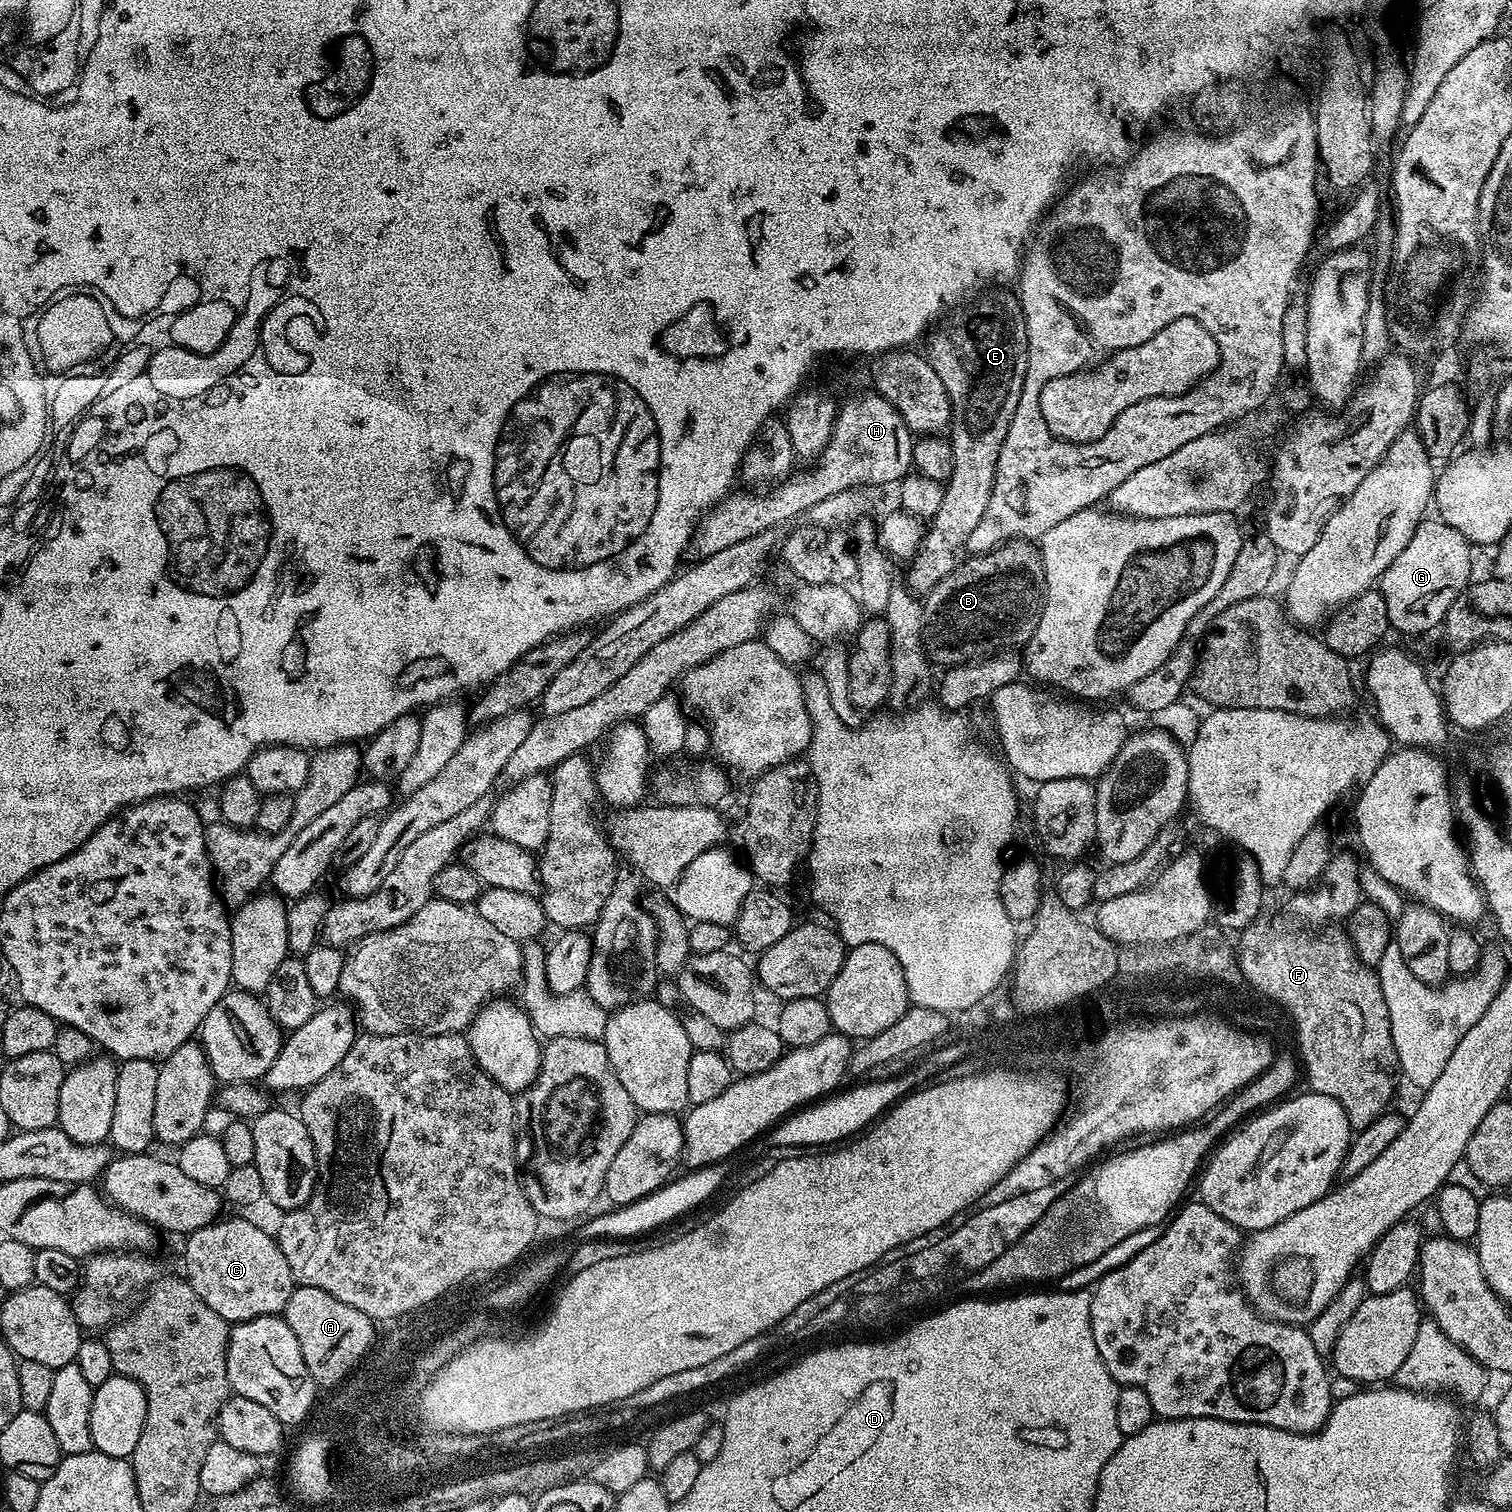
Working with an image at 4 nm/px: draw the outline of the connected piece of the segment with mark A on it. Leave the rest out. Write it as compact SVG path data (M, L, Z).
M305 1284L293 1287L282 1318L294 1330L294 1338L302 1346L306 1370L310 1370L321 1389L335 1390L347 1381L361 1367L369 1354L368 1345L378 1336L375 1323L362 1310L354 1310L354 1306L346 1306L346 1302L334 1298L334 1294Z

